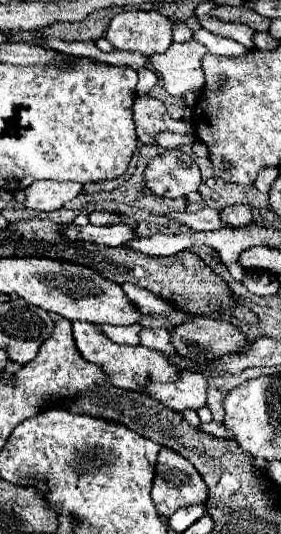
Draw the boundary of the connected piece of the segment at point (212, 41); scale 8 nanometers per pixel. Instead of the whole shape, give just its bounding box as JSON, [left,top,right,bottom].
[193,29,249,55]

